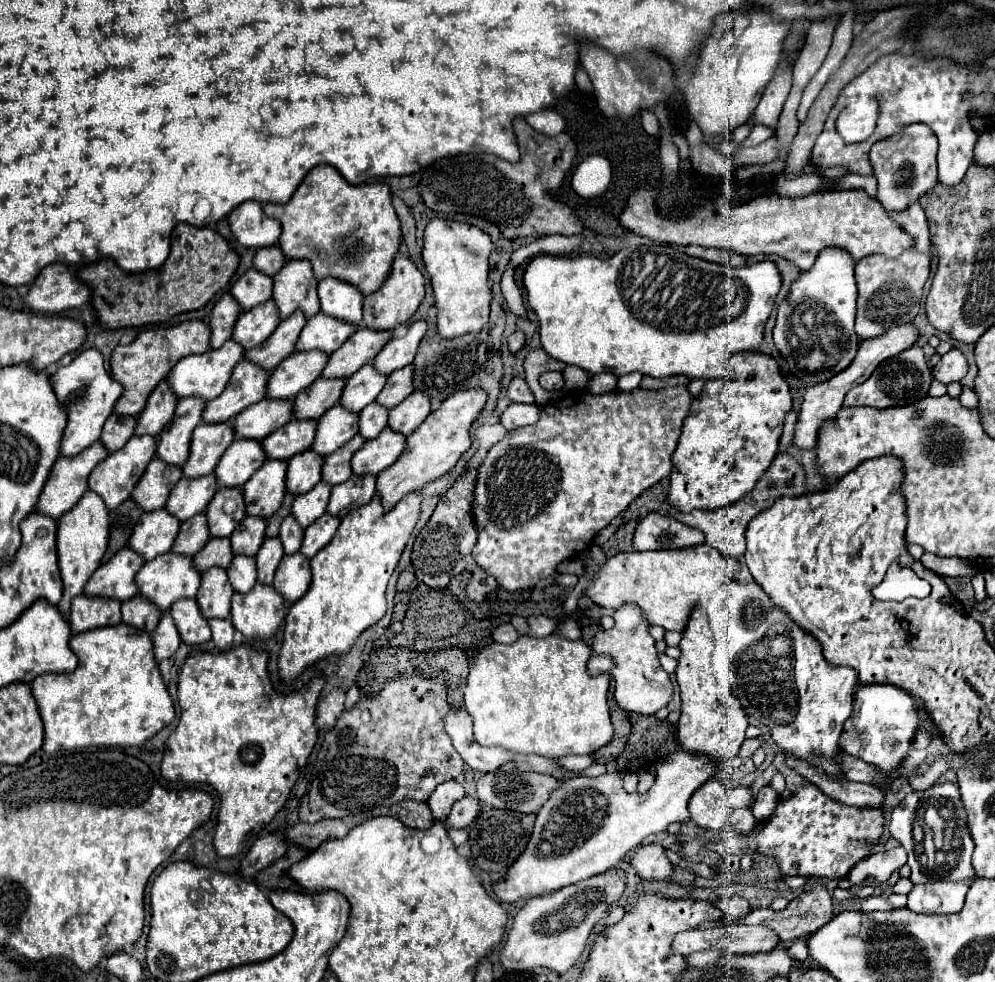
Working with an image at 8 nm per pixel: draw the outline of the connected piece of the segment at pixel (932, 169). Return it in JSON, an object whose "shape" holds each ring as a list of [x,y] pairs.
{"shape":[[[909,125],[893,137],[877,141],[871,147],[869,161],[879,181],[879,201],[885,209],[903,211],[937,185],[937,137],[927,125]]]}

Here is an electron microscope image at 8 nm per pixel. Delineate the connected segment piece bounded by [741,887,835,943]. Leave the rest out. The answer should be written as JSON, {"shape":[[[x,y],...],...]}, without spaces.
{"shape":[[[813,887],[811,891],[805,891],[797,899],[793,899],[787,909],[783,909],[783,911],[753,909],[747,917],[741,919],[741,923],[743,925],[765,925],[777,933],[781,943],[791,943],[795,939],[811,935],[815,929],[821,929],[827,921],[831,921],[833,915],[835,915],[833,913],[833,901],[831,901],[831,895],[827,893],[827,889],[825,887]]]}

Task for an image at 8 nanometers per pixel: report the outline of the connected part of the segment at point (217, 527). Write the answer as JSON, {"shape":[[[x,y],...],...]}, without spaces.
{"shape":[[[219,489],[211,501],[211,505],[207,507],[207,523],[209,523],[209,531],[213,537],[229,537],[235,527],[239,525],[239,521],[245,517],[245,507],[241,505],[233,515],[223,511],[223,503],[227,499],[237,499],[239,503],[243,501],[243,489]]]}

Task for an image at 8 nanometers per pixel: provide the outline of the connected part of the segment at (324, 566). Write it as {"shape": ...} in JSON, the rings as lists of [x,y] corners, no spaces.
{"shape":[[[415,491],[385,511],[377,493],[371,503],[353,509],[341,519],[331,543],[311,559],[313,579],[309,591],[287,613],[285,639],[279,655],[283,681],[293,681],[317,659],[333,653],[345,655],[355,639],[385,615],[385,587],[419,521],[421,499],[421,491]]]}

